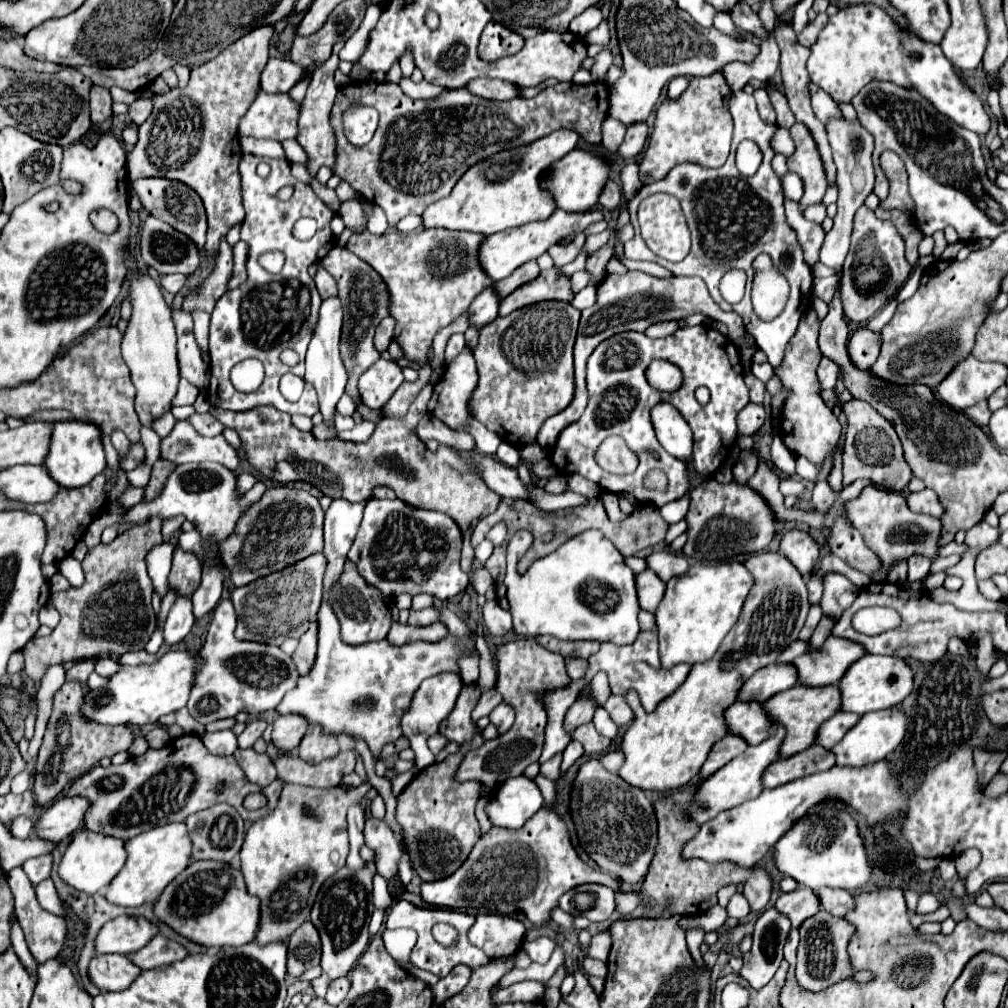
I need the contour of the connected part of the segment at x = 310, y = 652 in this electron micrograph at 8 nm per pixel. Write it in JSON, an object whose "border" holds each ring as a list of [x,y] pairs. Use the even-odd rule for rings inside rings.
{"border":[[[317,620],[313,624],[309,624],[309,630],[301,636],[299,646],[293,654],[299,674],[305,676],[305,672],[309,672],[309,668],[313,668],[315,658],[317,658]]]}

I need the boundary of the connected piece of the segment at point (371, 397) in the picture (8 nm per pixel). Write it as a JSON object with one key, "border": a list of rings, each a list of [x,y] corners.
{"border":[[[381,358],[359,378],[361,398],[367,406],[381,408],[401,382],[401,368],[395,362]]]}

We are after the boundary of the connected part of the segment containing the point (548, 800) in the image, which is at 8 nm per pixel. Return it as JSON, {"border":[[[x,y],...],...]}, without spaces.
{"border":[[[541,774],[535,778],[535,782],[537,782],[537,786],[539,786],[539,790],[541,790],[543,798],[545,798],[545,806],[551,810],[555,806],[555,800],[557,800],[557,792],[555,792],[553,782],[547,780],[547,778],[543,778]]]}

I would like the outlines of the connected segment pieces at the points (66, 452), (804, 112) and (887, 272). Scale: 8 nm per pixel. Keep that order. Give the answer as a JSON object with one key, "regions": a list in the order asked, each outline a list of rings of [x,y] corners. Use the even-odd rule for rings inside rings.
{"regions":[[[[69,420],[69,422],[57,422],[53,426],[51,436],[51,448],[45,458],[45,466],[53,480],[57,480],[63,488],[79,488],[89,484],[97,474],[101,474],[107,468],[105,450],[101,442],[103,434],[95,424],[83,422],[83,420]]],[[[777,22],[775,24],[775,30],[777,30],[777,44],[781,48],[781,72],[783,72],[783,88],[785,88],[785,96],[789,100],[789,108],[791,112],[795,114],[795,118],[803,124],[807,124],[807,128],[811,130],[817,146],[819,146],[819,152],[821,152],[821,160],[823,160],[823,166],[825,166],[825,174],[827,174],[827,182],[833,182],[835,180],[835,164],[833,164],[833,156],[831,156],[831,148],[829,148],[829,140],[825,136],[825,126],[821,126],[821,122],[815,118],[813,110],[811,110],[811,100],[809,100],[809,74],[807,74],[807,58],[809,58],[809,48],[801,46],[795,38],[795,32],[791,28],[791,24],[785,24],[785,22]]],[[[861,206],[855,214],[851,248],[841,278],[841,302],[845,316],[859,324],[867,322],[899,292],[909,274],[911,264],[905,260],[905,242],[893,222],[879,220],[873,210]]]]}

